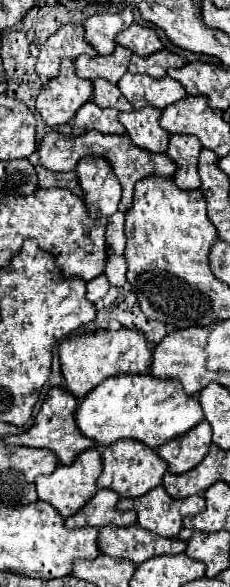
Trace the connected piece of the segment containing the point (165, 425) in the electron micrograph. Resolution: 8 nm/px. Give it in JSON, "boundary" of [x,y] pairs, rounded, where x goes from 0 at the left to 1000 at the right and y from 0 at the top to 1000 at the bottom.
{"boundary":[[[643,637],[574,644],[470,644],[470,651],[417,658],[417,664],[400,664],[400,671],[339,688],[322,705],[339,733],[443,763],[496,756],[504,750],[565,746],[678,767],[887,716],[861,681],[800,671],[774,651],[661,644]]]}

